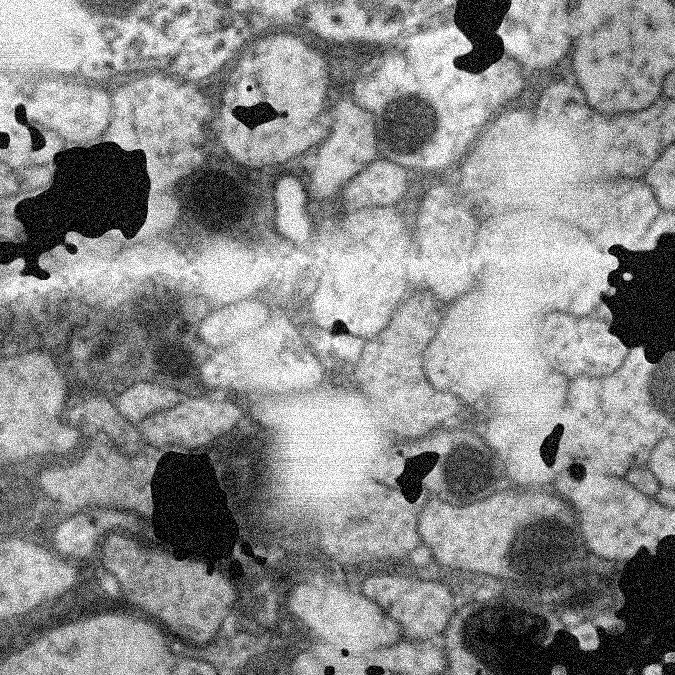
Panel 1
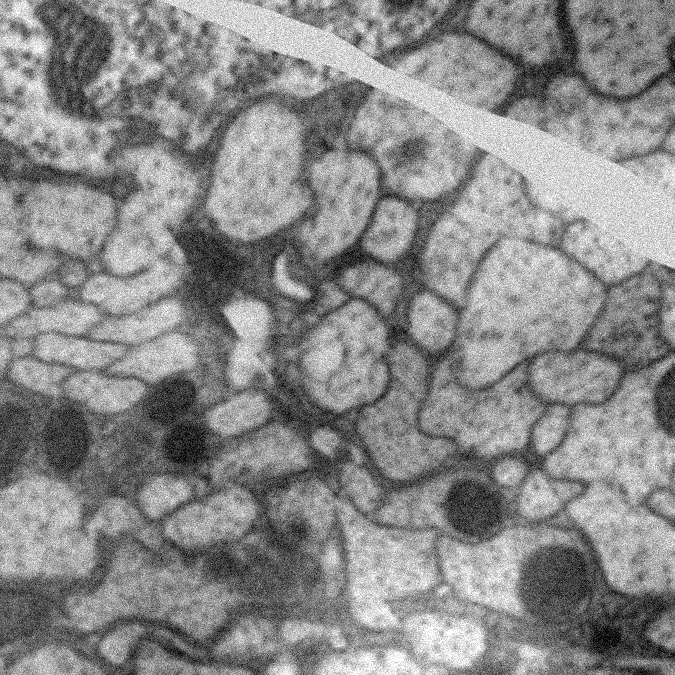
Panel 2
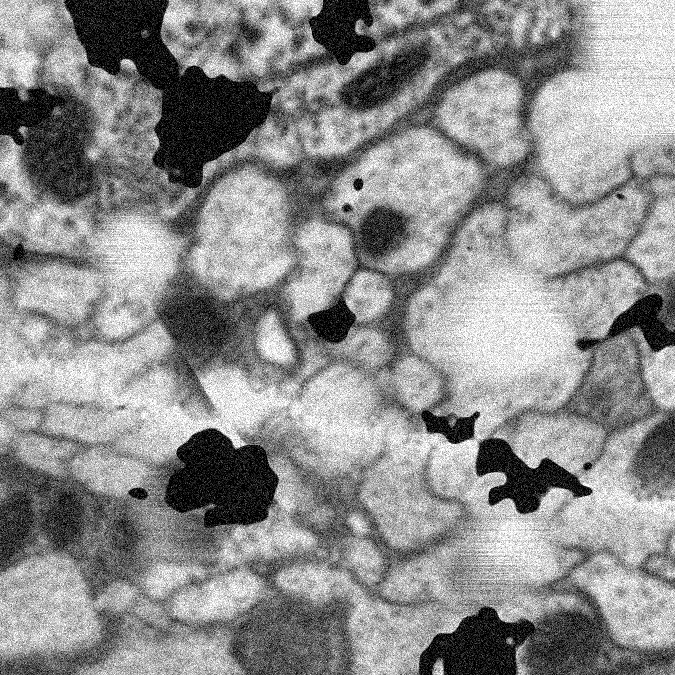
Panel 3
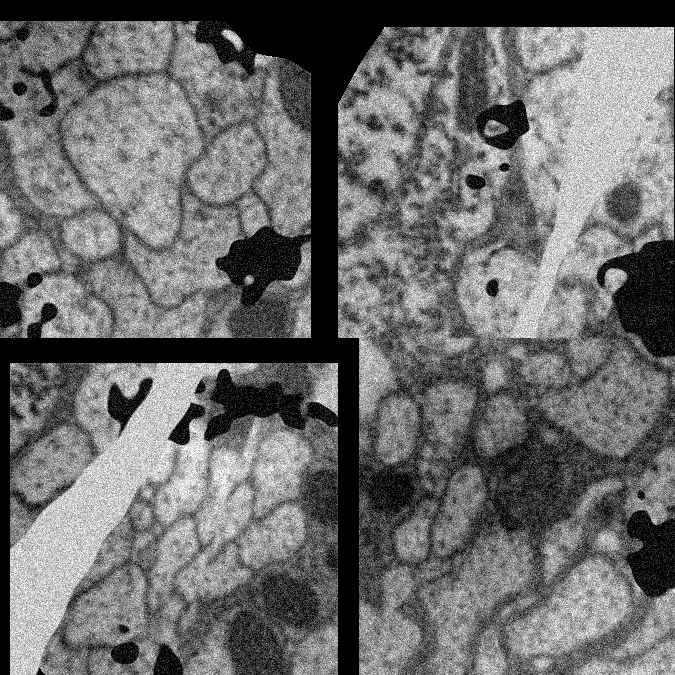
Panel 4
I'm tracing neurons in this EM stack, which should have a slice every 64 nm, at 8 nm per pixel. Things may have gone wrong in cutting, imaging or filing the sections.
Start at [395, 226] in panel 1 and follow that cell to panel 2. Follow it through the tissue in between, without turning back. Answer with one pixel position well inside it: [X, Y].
[380, 287]

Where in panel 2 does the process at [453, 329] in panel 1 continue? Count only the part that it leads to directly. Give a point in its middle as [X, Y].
[491, 423]

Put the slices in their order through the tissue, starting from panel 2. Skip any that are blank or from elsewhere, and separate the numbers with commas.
2, 4, 3, 1

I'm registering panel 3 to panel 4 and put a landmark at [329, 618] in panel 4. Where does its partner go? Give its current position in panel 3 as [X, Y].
[74, 559]

